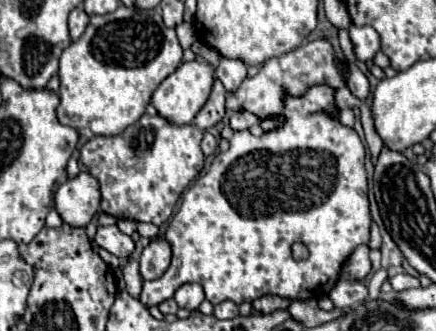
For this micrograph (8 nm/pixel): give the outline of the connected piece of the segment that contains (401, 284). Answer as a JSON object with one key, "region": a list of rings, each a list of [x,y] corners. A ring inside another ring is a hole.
{"region":[[[402,273],[389,278],[395,291],[403,291],[420,286],[419,278]]]}

